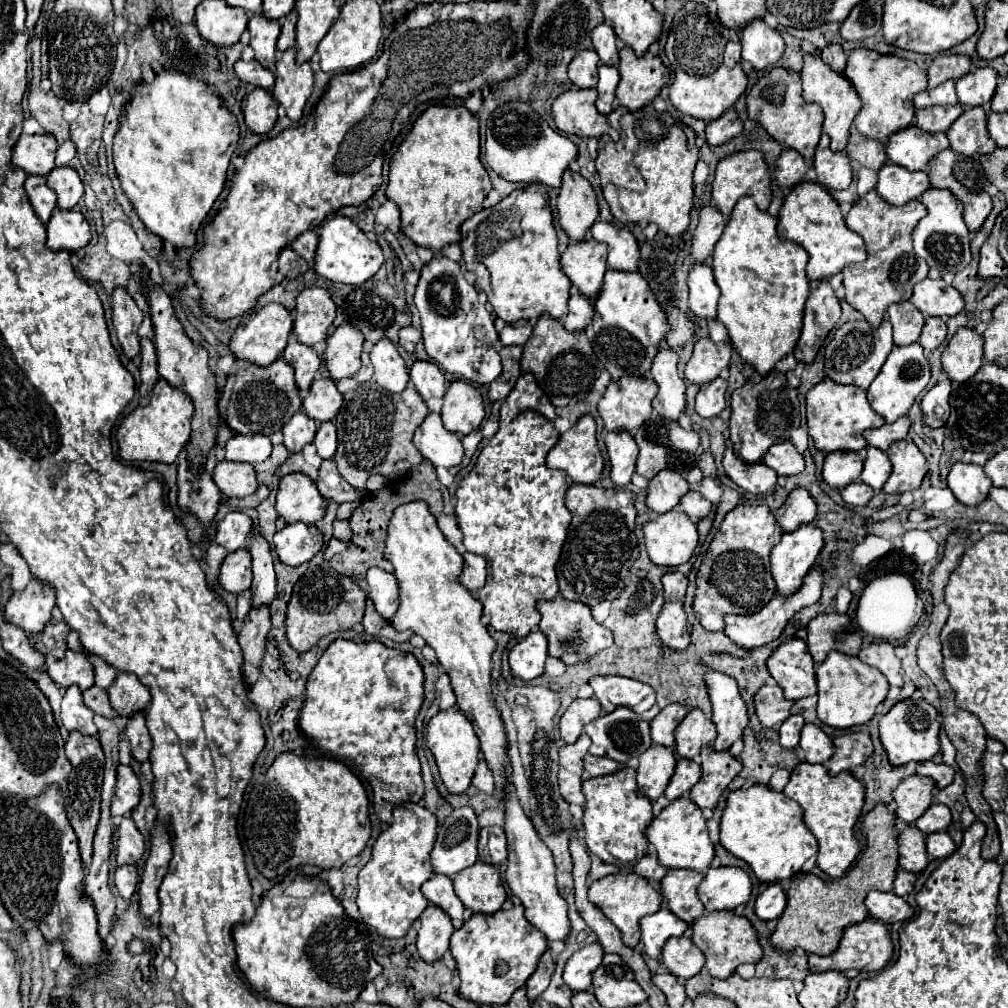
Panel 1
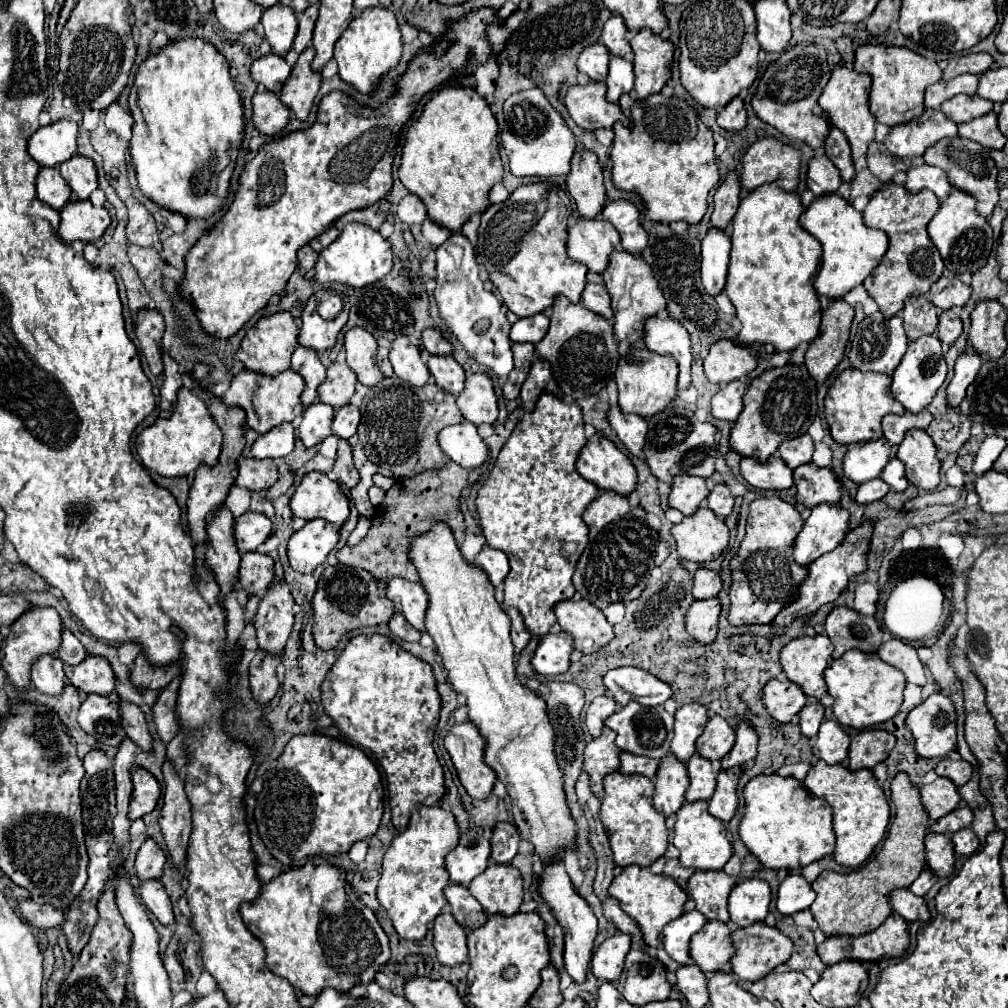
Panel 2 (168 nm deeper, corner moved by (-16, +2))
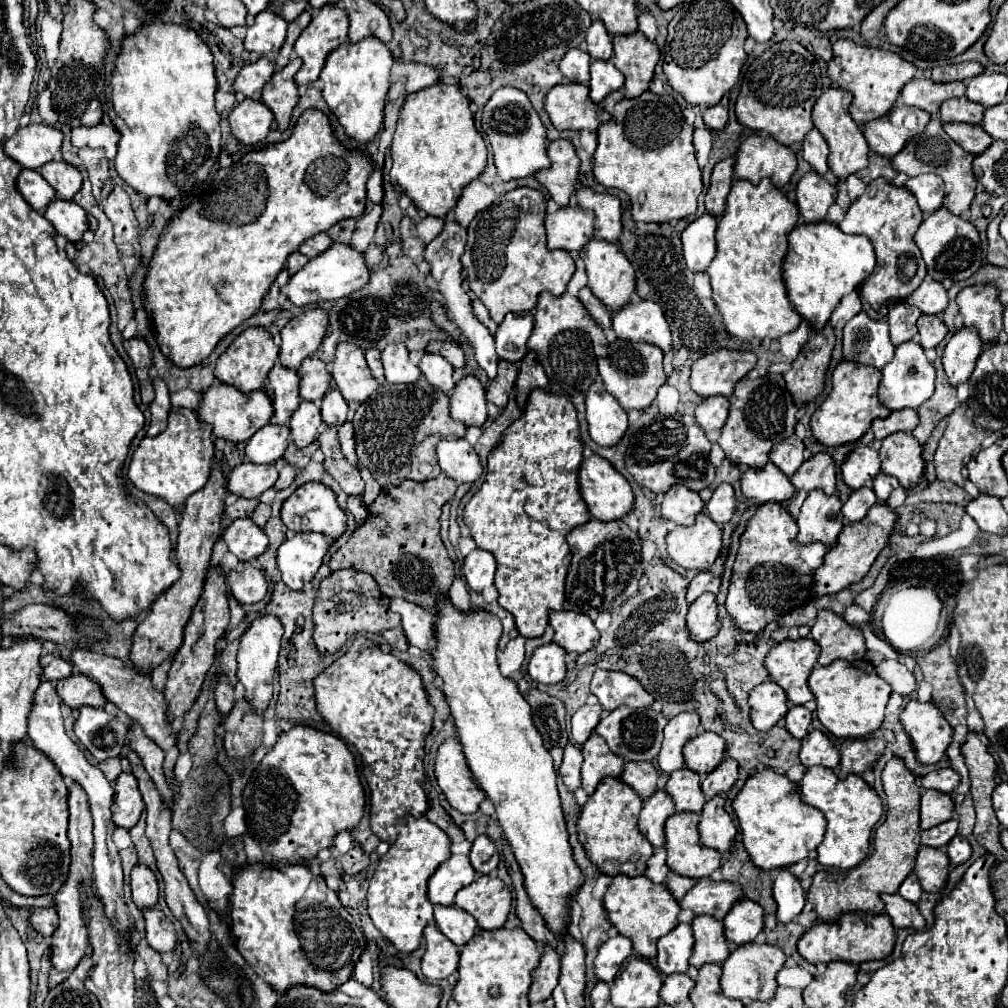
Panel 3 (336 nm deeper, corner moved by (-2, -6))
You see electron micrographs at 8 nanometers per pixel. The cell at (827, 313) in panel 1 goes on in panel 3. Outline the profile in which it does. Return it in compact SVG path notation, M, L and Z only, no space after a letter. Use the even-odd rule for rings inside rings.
M830 324L818 332L812 330L808 344L800 350L796 362L792 362L790 372L784 374L786 386L790 388L796 404L808 404L824 390L832 348L834 332Z

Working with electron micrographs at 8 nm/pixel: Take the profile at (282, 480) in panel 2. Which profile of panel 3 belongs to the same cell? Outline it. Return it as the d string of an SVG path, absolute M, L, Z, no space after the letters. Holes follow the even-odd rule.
M284 458L282 460L276 460L276 468L278 468L278 472L280 472L280 476L278 476L278 482L276 482L276 490L282 490L282 488L286 488L288 484L292 484L292 480L296 478L296 468L290 464L290 462L286 462Z

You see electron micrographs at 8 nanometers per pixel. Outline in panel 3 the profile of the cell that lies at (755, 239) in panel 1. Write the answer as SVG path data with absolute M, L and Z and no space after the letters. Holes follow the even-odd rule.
M734 180L724 216L716 220L714 214L704 212L682 232L682 248L688 268L702 272L710 266L706 272L712 282L712 300L724 316L724 326L732 336L740 340L780 338L798 328L802 318L792 308L782 280L788 232L794 230L798 218L798 206L790 202L780 188L774 188L770 180L762 180L762 184Z

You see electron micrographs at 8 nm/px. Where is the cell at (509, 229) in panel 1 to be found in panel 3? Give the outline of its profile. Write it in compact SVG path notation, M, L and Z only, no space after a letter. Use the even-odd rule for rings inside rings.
M516 188L500 196L490 208L478 212L468 226L468 244L462 254L462 266L468 274L470 290L484 302L490 318L496 324L502 322L494 334L496 352L508 362L520 362L528 352L526 342L534 328L528 310L536 306L538 294L544 290L550 290L556 296L564 294L566 284L576 270L574 258L568 252L550 252L546 248L544 216L544 196L534 188Z

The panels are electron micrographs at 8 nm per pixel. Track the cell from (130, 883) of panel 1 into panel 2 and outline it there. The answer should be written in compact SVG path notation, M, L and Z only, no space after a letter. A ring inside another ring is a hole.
M142 880L138 886L140 900L142 904L166 926L174 924L174 914L172 914L172 904L170 898L164 890L164 886L158 880Z

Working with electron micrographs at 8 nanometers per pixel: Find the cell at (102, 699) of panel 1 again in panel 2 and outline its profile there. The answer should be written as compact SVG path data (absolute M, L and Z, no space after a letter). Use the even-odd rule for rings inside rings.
M118 700L118 708L120 708L120 718L124 720L124 730L128 734L130 740L134 740L142 750L152 750L152 736L148 732L148 724L144 718L144 712L126 700Z

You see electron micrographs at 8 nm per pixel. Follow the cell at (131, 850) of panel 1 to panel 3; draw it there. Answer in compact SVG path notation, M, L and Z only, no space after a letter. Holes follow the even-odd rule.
M138 864L130 876L132 886L132 900L140 910L150 910L158 906L158 882L152 870Z

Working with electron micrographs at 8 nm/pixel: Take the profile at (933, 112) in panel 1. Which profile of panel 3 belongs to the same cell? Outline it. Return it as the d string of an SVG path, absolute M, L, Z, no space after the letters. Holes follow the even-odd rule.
M966 96L962 98L950 98L940 106L940 120L942 122L964 122L978 126L982 122L984 108Z

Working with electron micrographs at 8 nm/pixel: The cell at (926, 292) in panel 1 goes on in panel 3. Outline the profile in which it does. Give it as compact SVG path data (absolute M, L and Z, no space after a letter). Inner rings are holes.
M924 280L908 298L910 304L920 308L924 314L940 314L948 306L948 294L936 280Z

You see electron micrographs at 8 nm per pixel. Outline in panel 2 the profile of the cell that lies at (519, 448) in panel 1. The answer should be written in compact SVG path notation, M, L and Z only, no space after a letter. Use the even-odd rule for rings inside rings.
M536 360L520 392L526 414L502 446L476 498L486 544L510 558L502 604L516 608L526 628L536 636L548 634L554 626L554 604L572 598L576 592L572 574L588 544L588 526L582 520L582 512L598 496L594 484L584 480L574 466L580 448L586 444L582 410L552 394L560 396L562 392L552 378L550 364Z

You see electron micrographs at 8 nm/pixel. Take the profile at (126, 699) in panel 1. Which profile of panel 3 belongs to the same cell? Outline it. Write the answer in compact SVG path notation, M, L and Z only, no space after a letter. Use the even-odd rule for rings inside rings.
M214 460L214 468L212 468L208 484L202 490L194 492L186 500L184 510L180 514L176 562L178 562L182 576L180 576L180 580L176 580L170 586L170 590L162 592L162 596L158 596L158 600L154 600L154 604L150 606L150 612L138 624L138 628L134 632L134 644L132 644L130 660L138 672L148 674L152 668L160 666L170 654L174 654L182 644L184 626L190 620L192 608L200 600L202 590L204 590L204 580L206 580L206 572L210 566L212 546L220 536L220 520L224 514L226 494L228 494L228 490L226 490L226 476L222 472L222 462Z

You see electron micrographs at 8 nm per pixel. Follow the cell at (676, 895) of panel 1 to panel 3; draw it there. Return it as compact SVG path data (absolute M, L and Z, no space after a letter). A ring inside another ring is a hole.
M702 878L696 882L694 888L688 890L680 906L694 910L694 914L710 914L722 920L726 912L730 912L730 908L742 898L744 898L744 892L740 884L714 882L710 878Z

